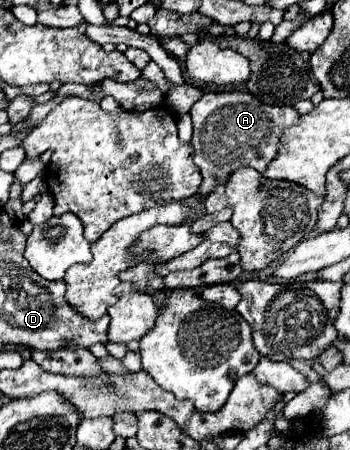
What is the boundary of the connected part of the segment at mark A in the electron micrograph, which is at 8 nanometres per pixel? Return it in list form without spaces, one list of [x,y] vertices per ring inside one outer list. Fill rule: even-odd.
[[[205,92],[191,110],[193,120],[193,162],[199,168],[203,182],[199,188],[201,198],[211,192],[215,184],[227,180],[227,172],[251,166],[263,172],[279,152],[281,136],[289,126],[299,122],[299,112],[293,106],[263,104],[251,92]]]

